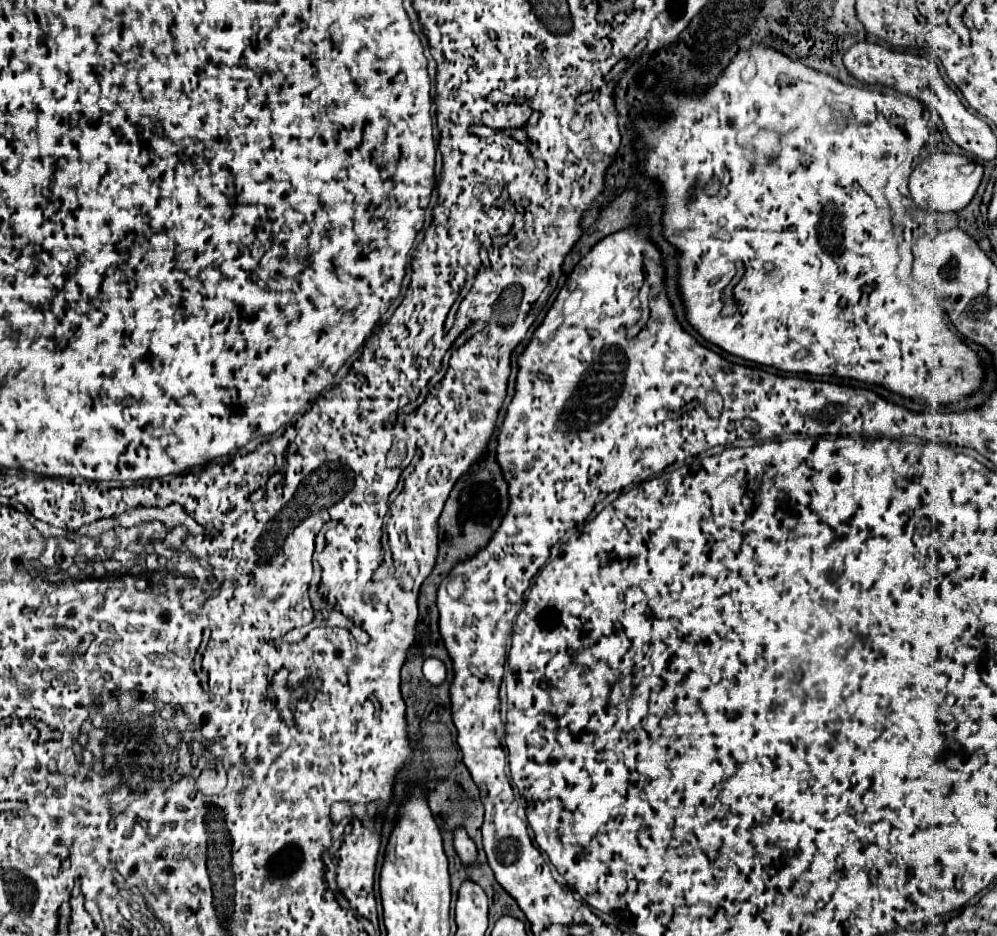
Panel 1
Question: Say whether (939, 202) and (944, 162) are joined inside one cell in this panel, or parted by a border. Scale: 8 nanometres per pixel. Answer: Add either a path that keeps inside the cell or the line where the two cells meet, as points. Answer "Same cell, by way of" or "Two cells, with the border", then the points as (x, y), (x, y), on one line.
Same cell, by way of (940, 182)

